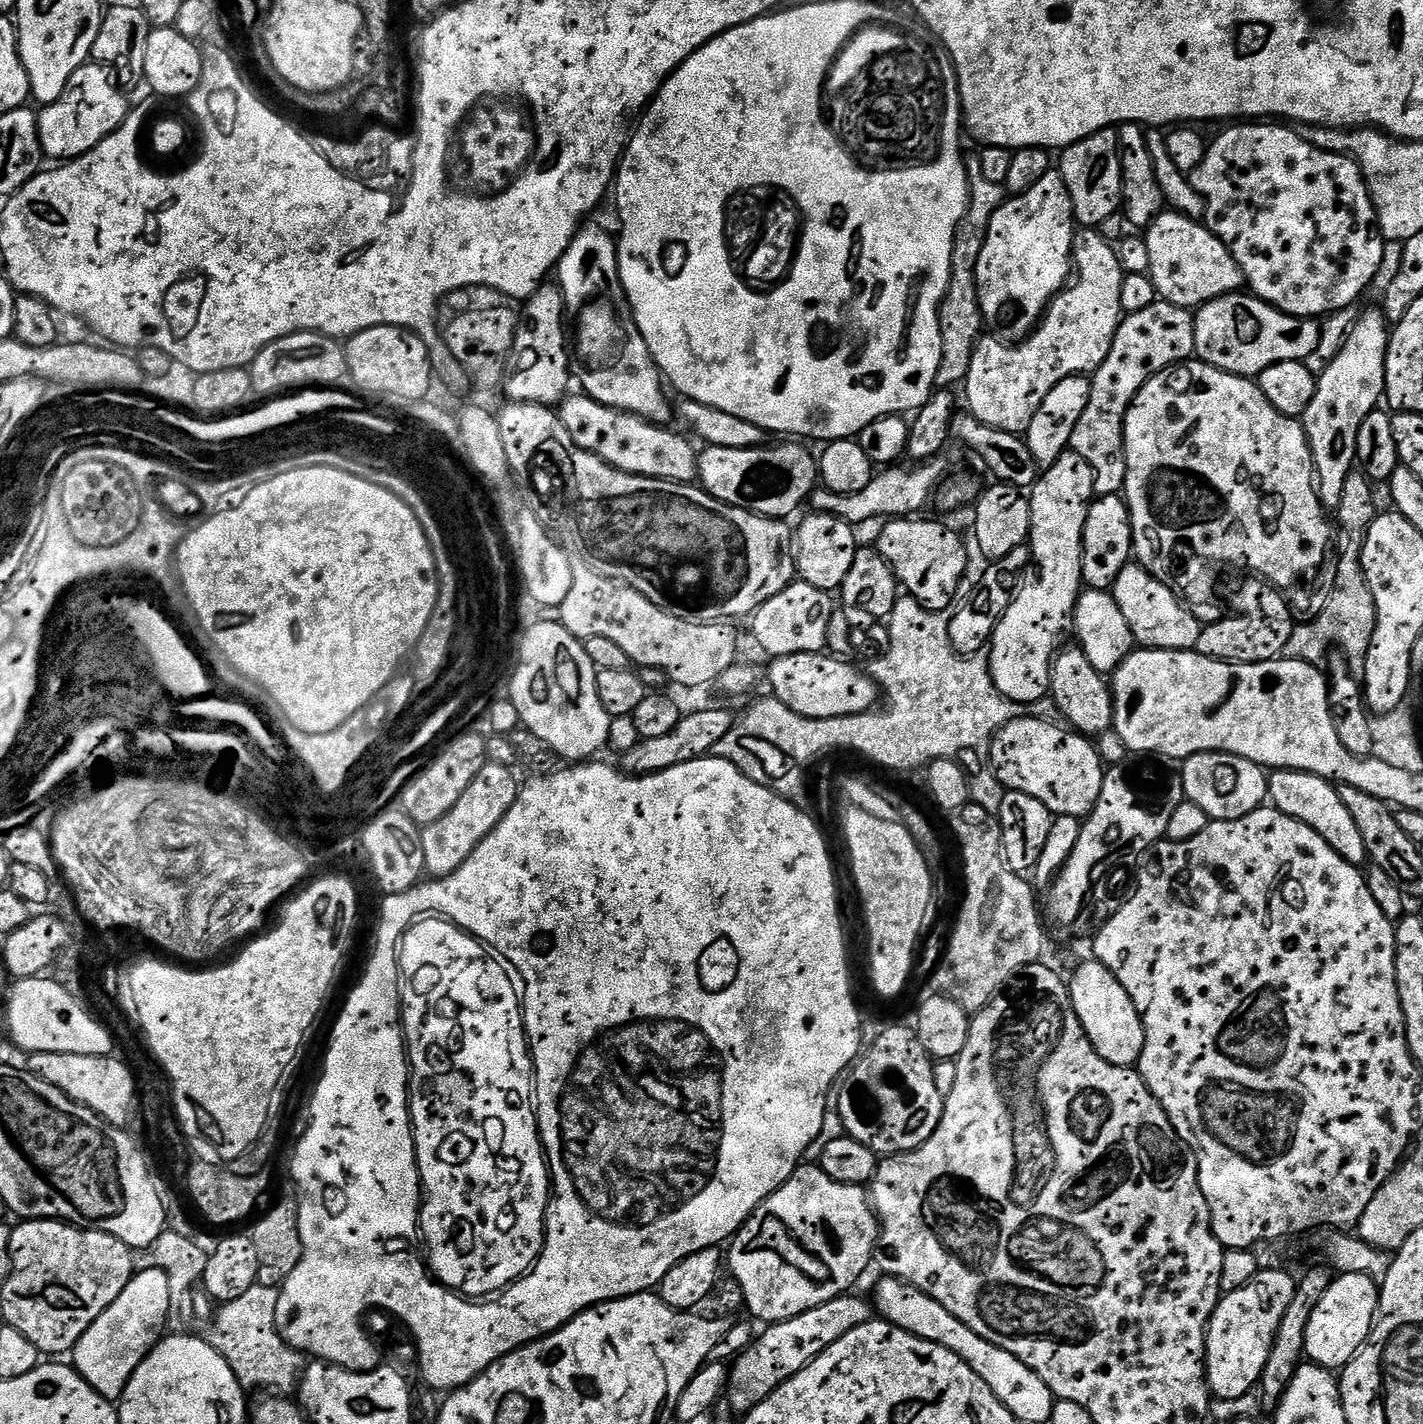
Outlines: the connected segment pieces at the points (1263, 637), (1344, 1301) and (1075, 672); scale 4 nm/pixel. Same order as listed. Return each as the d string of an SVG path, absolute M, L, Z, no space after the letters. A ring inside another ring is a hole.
M1268 596L1268 612L1248 612L1244 620L1219 620L1201 627L1195 651L1211 660L1225 660L1227 664L1257 664L1283 657L1283 647L1290 639L1288 612L1276 596Z
M1346 1273L1337 1275L1332 1285L1322 1294L1310 1326L1306 1326L1305 1357L1313 1364L1329 1370L1342 1370L1356 1357L1372 1333L1380 1307L1378 1285L1366 1274Z
M1064 646L1057 651L1052 661L1048 691L1051 699L1056 699L1061 714L1069 720L1067 723L1080 735L1098 738L1113 727L1112 690L1109 681L1096 672L1094 666L1090 666L1090 658L1086 658L1079 646Z

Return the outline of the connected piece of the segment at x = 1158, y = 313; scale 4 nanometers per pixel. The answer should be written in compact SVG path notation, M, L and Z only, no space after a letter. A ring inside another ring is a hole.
M1157 299L1155 304L1146 306L1144 310L1129 312L1121 319L1114 340L1110 346L1110 354L1106 354L1106 362L1091 373L1092 389L1086 402L1086 410L1082 410L1082 418L1078 418L1078 426L1074 426L1071 451L1077 452L1094 474L1094 493L1096 496L1120 496L1126 482L1126 450L1124 449L1124 423L1128 407L1142 390L1142 386L1154 374L1173 364L1183 364L1193 359L1194 326L1193 313L1187 308L1179 308Z

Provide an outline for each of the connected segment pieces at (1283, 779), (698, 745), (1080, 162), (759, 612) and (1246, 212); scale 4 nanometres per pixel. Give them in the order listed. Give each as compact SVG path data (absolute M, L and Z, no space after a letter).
M1276 770L1268 776L1268 800L1271 807L1310 826L1310 830L1326 838L1330 847L1339 856L1346 858L1346 862L1360 866L1368 860L1366 842L1362 842L1362 834L1358 831L1354 817L1350 815L1350 810L1346 810L1340 797L1340 789L1333 781L1324 780L1309 772Z
M708 708L698 710L690 714L685 713L678 724L668 734L661 738L640 740L634 748L621 755L621 769L629 775L647 776L650 773L658 773L670 766L685 764L690 760L709 755L718 742L726 736L736 721L735 714L724 708Z
M1115 127L1103 128L1071 146L1058 156L1058 171L1070 194L1072 215L1077 225L1095 229L1106 218L1122 208L1122 166L1120 165L1120 133Z
M793 582L790 586L786 586L786 590L782 590L778 594L774 594L774 598L765 600L750 617L752 623L752 636L760 643L760 648L764 652L769 652L769 657L789 656L790 654L802 654L803 652L823 653L828 643L828 627L830 626L830 618L834 611L832 605L833 597L829 593L818 590L814 586L803 582Z
M1240 122L1225 128L1228 129L1216 141L1208 144L1207 154L1190 174L1190 179L1202 202L1206 202L1203 223L1230 250L1234 262L1240 267L1240 272L1244 276L1244 284L1252 287L1249 288L1251 295L1257 300L1265 300L1287 316L1324 318L1327 312L1340 312L1343 308L1350 307L1371 286L1372 279L1379 274L1380 267L1384 264L1384 247L1386 247L1386 241L1381 236L1376 223L1376 207L1372 204L1368 187L1364 185L1364 176L1360 173L1356 161L1348 156L1339 156L1314 146L1309 140L1305 140L1299 131L1291 132L1288 129L1291 127L1280 122Z

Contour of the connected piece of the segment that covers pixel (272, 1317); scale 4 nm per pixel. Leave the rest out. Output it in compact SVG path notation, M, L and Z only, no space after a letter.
M257 1283L254 1286L250 1286L250 1290L246 1290L246 1294L242 1294L242 1298L234 1298L233 1300L221 1303L218 1311L214 1316L214 1325L216 1324L216 1338L214 1338L214 1345L217 1351L220 1352L222 1358L229 1363L230 1369L237 1376L238 1382L245 1390L251 1390L251 1388L264 1388L260 1390L267 1390L272 1394L292 1394L297 1391L300 1377L303 1376L306 1367L306 1357L303 1352L299 1352L296 1348L291 1348L287 1342L282 1338L282 1334L278 1330L278 1322L276 1321L276 1315L278 1314L278 1298L280 1297L279 1288L271 1288L270 1286L262 1286Z

